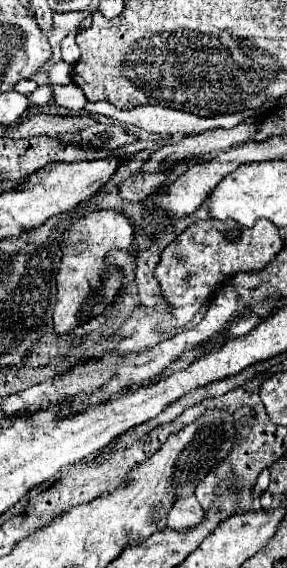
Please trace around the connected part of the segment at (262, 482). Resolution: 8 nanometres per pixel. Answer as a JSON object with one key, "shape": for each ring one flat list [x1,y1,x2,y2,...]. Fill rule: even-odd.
{"shape":[[263,470,257,478,256,485,253,489,253,498,259,498,265,491,268,490,270,482,270,473,268,470]]}

